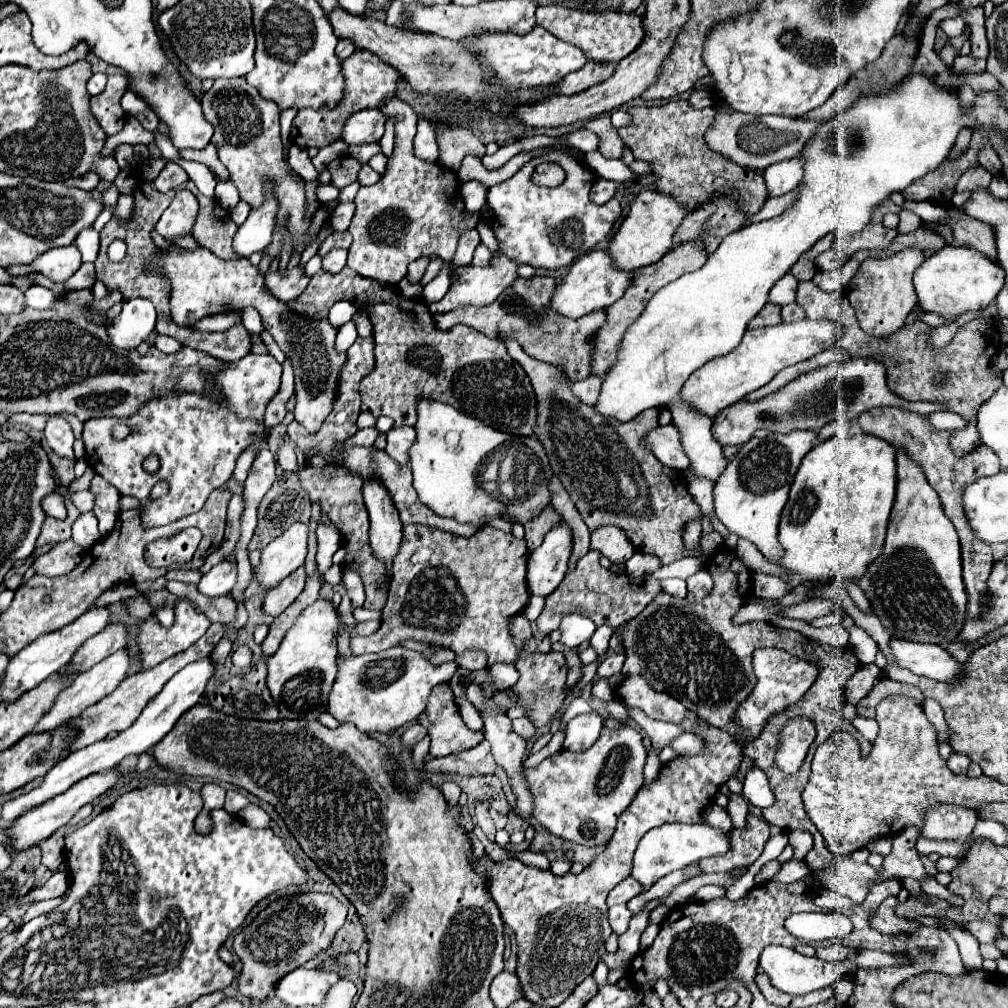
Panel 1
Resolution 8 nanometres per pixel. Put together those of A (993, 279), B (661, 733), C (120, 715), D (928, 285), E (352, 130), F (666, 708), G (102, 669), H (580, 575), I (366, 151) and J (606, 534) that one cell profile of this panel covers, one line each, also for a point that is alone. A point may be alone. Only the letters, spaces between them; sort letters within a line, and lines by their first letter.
A D
B
C
E
F
G
H
I
J

